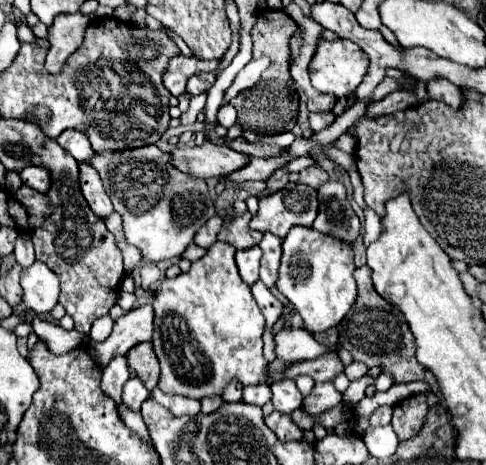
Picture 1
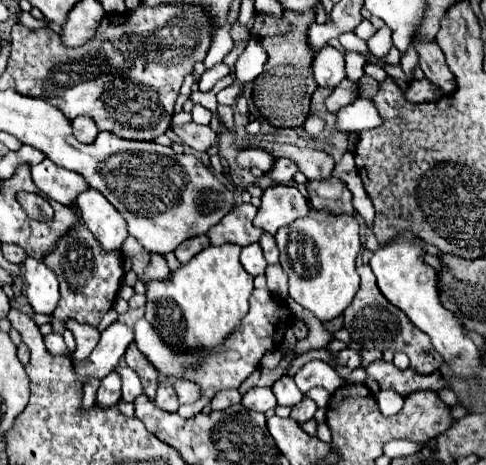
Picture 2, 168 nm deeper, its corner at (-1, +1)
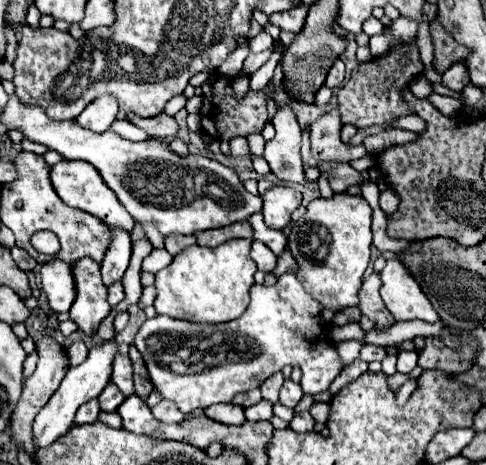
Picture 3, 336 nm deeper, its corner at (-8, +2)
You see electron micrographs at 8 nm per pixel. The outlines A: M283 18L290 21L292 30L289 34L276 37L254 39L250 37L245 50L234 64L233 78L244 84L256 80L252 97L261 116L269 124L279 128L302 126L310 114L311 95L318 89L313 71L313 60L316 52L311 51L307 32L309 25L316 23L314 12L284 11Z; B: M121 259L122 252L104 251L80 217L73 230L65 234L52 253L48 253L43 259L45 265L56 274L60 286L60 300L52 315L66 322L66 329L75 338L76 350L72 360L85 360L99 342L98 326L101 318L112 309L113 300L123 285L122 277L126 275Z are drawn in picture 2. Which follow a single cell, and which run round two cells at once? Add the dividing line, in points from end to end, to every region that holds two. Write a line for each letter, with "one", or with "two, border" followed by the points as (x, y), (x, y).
A: two, border (260, 40), (260, 44), (267, 53), (267, 60), (256, 79)
B: two, border (65, 321), (74, 319), (97, 328)

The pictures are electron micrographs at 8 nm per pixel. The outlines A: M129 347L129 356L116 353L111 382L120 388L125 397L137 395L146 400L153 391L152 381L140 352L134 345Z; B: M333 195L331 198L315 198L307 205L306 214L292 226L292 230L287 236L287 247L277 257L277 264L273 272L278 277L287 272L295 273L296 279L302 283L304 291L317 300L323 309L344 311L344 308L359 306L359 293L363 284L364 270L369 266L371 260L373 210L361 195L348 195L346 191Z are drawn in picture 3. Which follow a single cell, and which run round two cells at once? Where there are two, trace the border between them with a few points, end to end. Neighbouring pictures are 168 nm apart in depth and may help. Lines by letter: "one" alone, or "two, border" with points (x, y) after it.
A: two, border (129, 356), (134, 373), (135, 394)
B: two, border (287, 247), (295, 260), (295, 272)

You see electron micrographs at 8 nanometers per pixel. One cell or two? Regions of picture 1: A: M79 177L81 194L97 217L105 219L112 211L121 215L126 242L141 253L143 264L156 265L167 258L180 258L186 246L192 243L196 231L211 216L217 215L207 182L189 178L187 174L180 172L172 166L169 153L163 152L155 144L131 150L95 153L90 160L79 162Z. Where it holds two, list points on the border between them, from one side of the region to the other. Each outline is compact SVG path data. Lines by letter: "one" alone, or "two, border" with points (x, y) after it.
A: two, border (86, 163), (89, 163), (99, 175), (114, 210)

